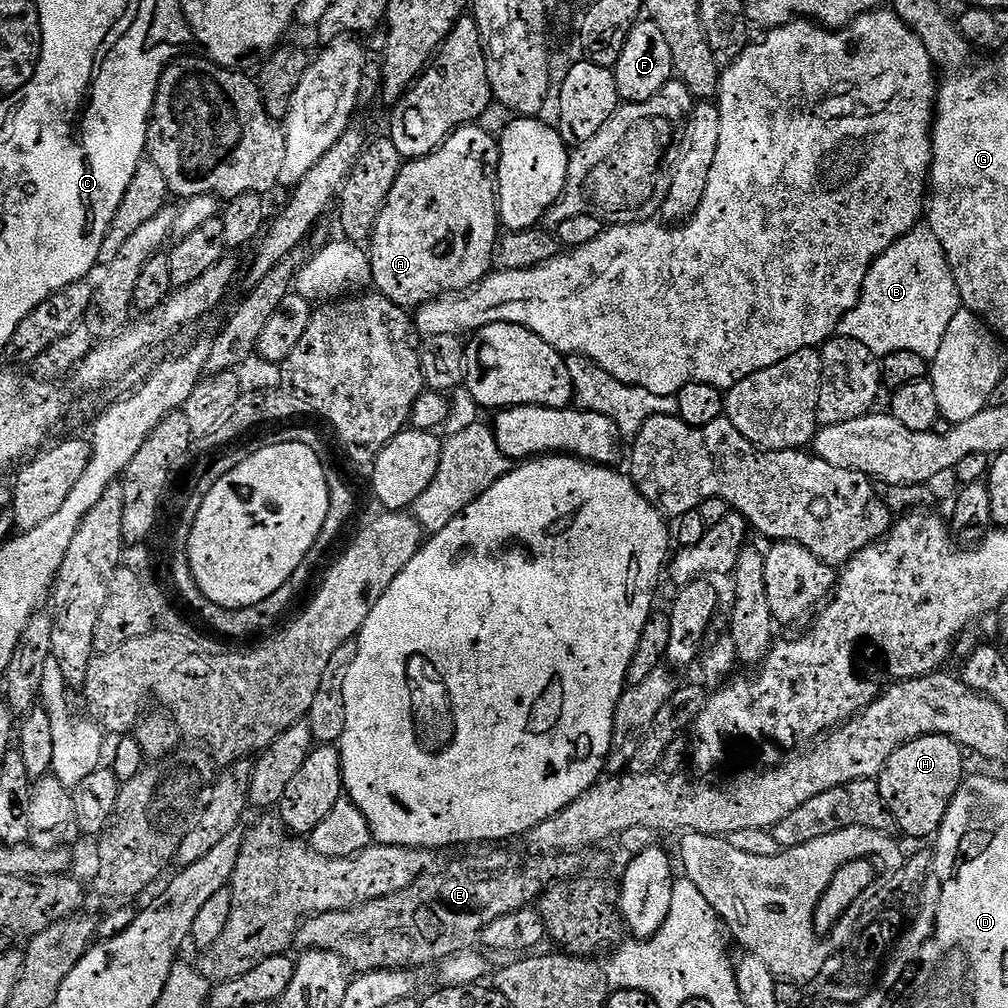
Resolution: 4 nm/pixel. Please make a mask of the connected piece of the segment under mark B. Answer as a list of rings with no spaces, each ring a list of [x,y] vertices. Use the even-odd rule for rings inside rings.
[[[917,226],[913,228],[912,231],[907,232],[898,242],[891,244],[891,246],[872,263],[870,270],[866,274],[866,282],[860,295],[860,301],[854,306],[854,310],[850,310],[844,315],[838,332],[839,335],[845,336],[846,338],[854,338],[854,342],[862,342],[864,346],[871,349],[872,352],[875,352],[876,355],[881,358],[890,355],[892,352],[913,351],[914,354],[918,354],[922,359],[930,362],[936,357],[938,350],[942,346],[942,338],[946,334],[946,326],[950,326],[954,314],[961,311],[961,308],[962,301],[960,292],[956,288],[956,279],[952,273],[952,268],[948,264],[948,255],[942,250],[942,242],[938,242],[938,238],[932,233],[931,228],[927,226]]]

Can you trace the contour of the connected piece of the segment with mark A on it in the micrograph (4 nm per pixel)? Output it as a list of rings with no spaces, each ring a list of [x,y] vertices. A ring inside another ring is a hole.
[[[468,124],[452,132],[442,142],[440,148],[436,148],[428,156],[420,160],[409,160],[396,174],[396,181],[390,190],[390,194],[384,199],[382,210],[378,214],[376,224],[372,227],[370,237],[370,259],[372,262],[372,284],[375,291],[388,300],[393,300],[396,305],[405,310],[415,310],[429,300],[437,299],[445,294],[456,294],[461,290],[467,290],[480,283],[494,268],[494,251],[498,243],[498,189],[496,187],[496,165],[500,162],[500,145],[495,135],[491,136],[486,129],[476,124]]]

